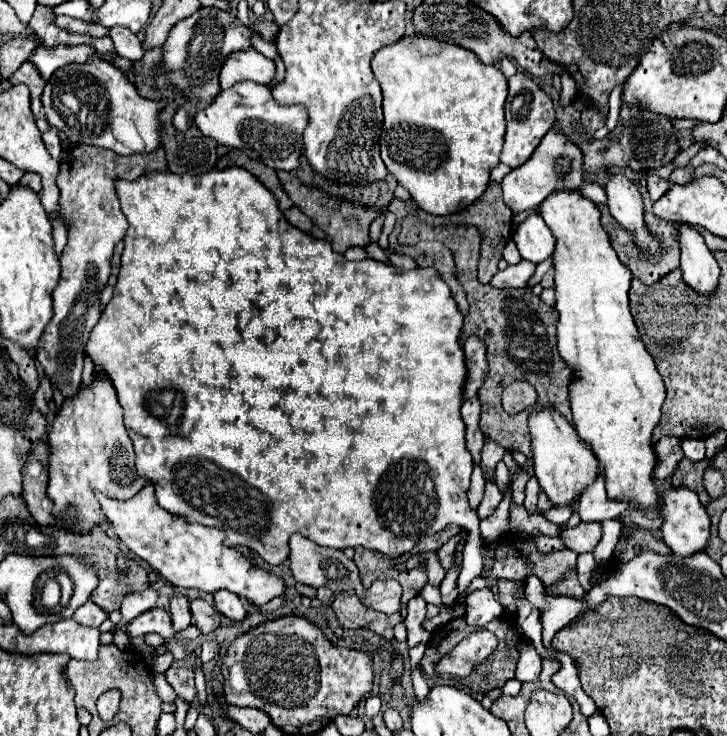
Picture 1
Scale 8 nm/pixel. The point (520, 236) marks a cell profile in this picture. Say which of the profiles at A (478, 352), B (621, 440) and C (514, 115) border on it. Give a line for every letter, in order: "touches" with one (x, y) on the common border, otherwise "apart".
A: apart
B: touches (551, 231)
C: apart

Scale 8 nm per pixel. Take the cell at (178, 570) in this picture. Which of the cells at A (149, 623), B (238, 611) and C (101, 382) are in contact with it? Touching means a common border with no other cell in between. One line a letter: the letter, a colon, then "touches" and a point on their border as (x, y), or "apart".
A: apart
B: touches (232, 592)
C: touches (112, 497)

